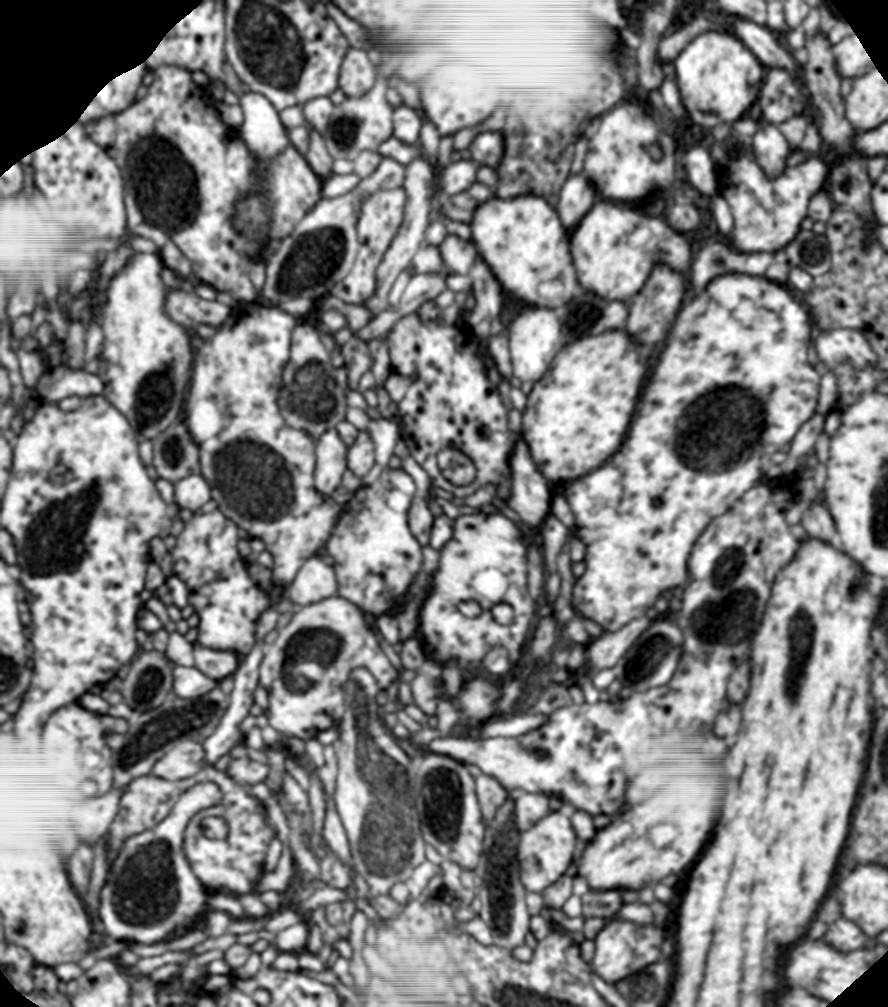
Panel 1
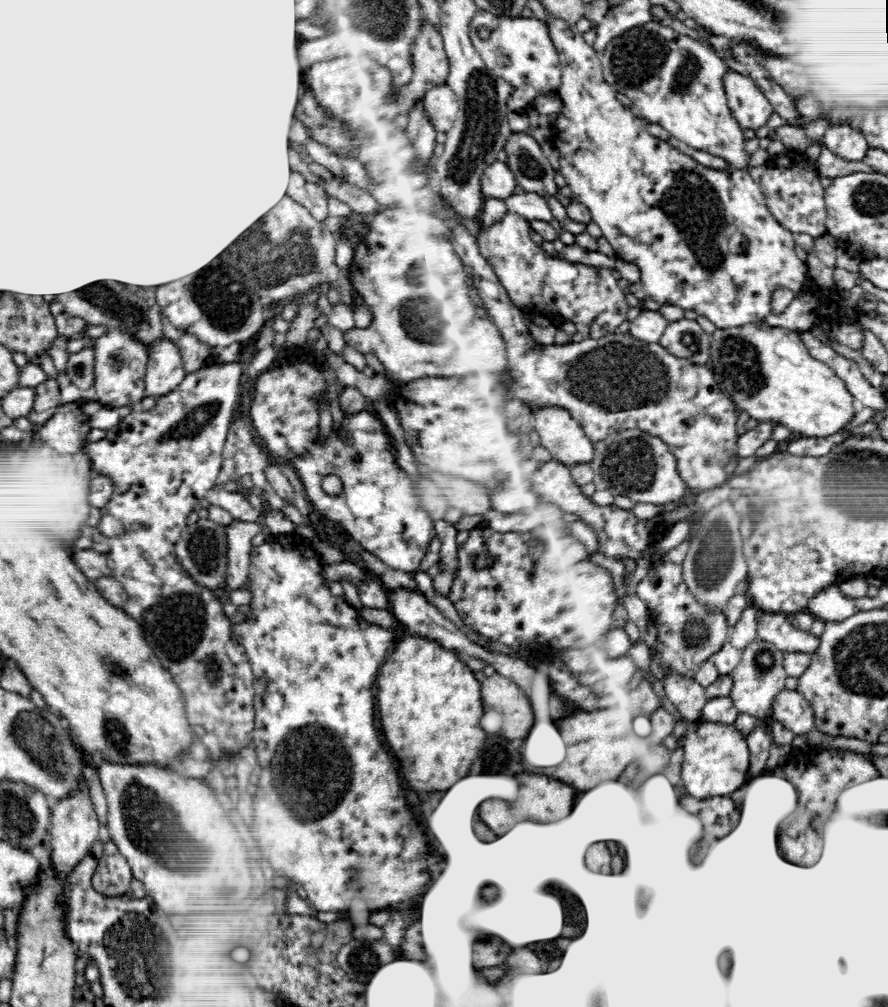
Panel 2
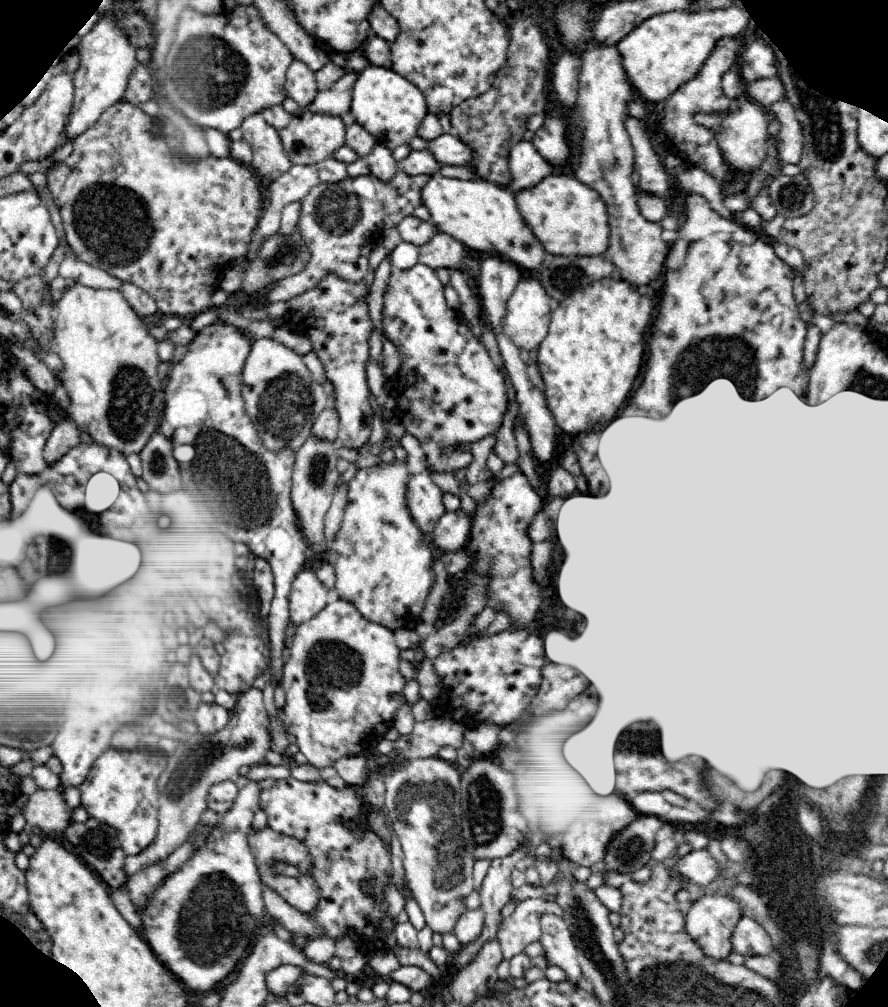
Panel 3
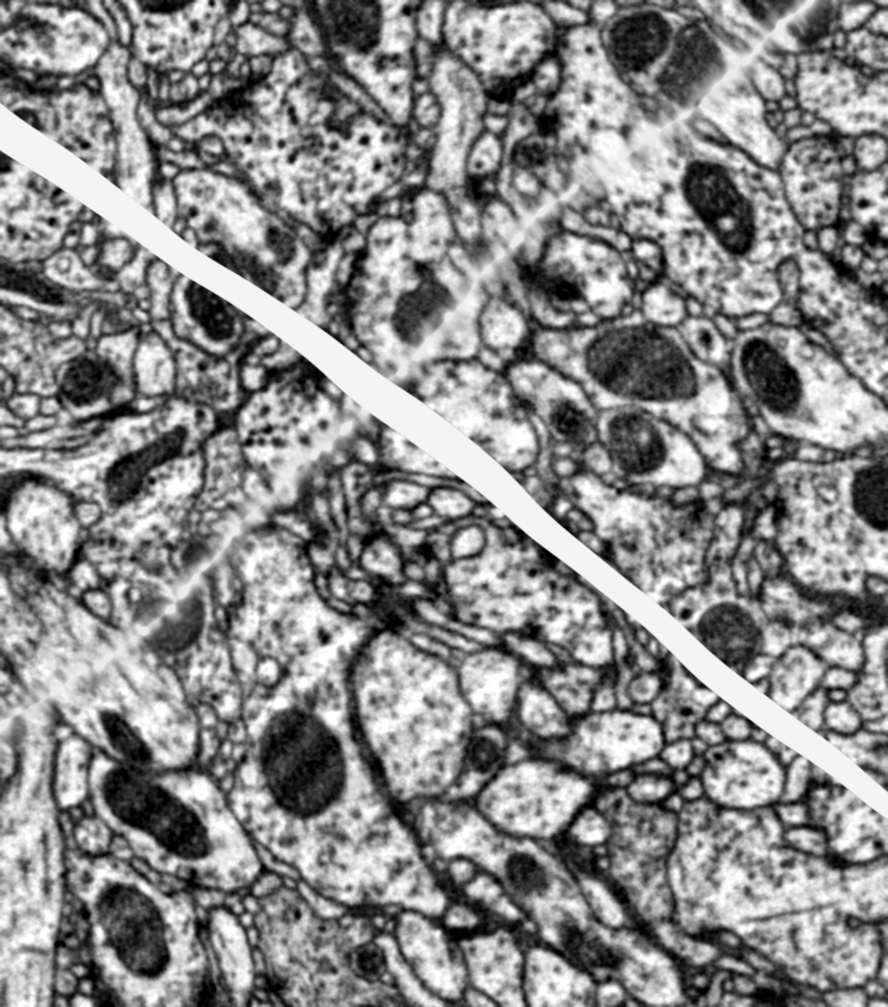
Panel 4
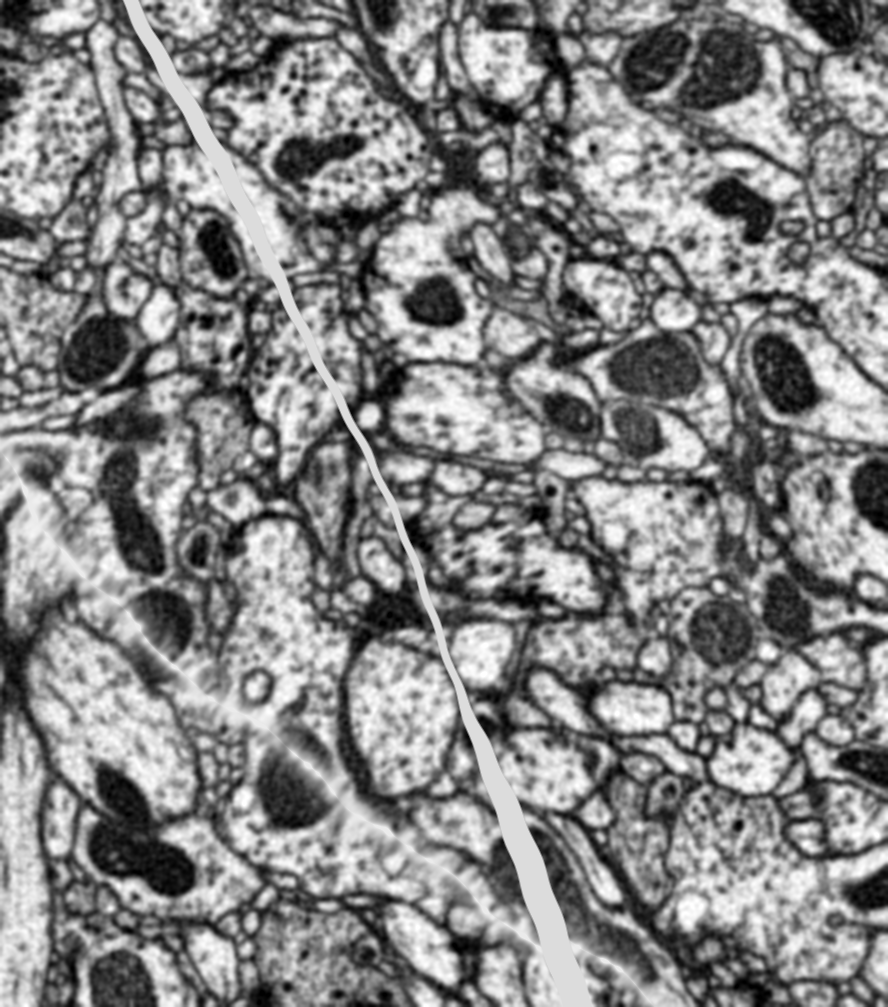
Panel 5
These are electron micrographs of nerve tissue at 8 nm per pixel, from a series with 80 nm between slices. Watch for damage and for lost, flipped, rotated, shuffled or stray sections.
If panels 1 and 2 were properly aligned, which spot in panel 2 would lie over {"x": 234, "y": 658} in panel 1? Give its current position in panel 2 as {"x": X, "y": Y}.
{"x": 480, "y": 235}

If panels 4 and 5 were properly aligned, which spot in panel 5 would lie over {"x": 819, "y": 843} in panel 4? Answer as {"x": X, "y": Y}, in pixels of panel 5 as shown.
{"x": 804, "y": 837}

